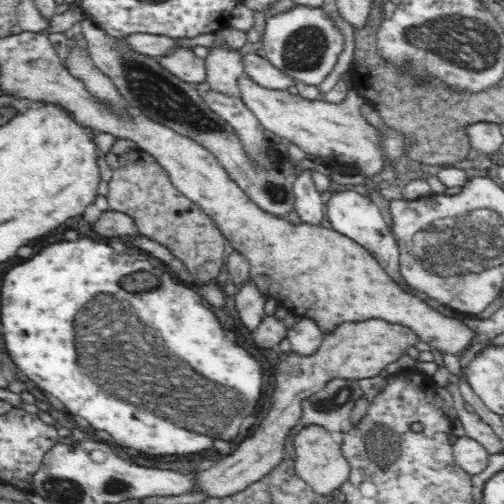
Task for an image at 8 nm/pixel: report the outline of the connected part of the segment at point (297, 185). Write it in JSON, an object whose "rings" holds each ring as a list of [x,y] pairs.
{"rings":[[[312,171],[302,172],[294,180],[293,191],[296,199],[295,211],[308,224],[324,224],[321,192],[316,189],[311,177]]]}

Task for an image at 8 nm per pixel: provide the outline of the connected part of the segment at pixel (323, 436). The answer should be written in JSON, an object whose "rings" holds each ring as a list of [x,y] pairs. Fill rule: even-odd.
{"rings":[[[307,424],[293,440],[298,458],[294,470],[316,495],[328,495],[349,479],[348,459],[341,454],[341,443],[334,440],[331,432],[319,424]]]}

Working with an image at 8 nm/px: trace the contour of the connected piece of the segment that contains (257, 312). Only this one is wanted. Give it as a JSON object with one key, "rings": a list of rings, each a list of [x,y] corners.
{"rings":[[[250,278],[238,288],[235,296],[234,300],[236,309],[240,313],[240,319],[250,331],[254,331],[266,313],[264,296]]]}

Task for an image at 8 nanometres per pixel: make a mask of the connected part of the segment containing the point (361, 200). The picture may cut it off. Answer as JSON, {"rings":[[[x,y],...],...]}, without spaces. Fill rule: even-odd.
{"rings":[[[345,190],[332,195],[325,208],[326,216],[328,216],[328,220],[336,232],[355,240],[364,249],[368,249],[368,252],[382,266],[382,269],[386,270],[393,280],[399,284],[400,289],[404,290],[404,293],[415,296],[412,288],[409,288],[408,284],[405,284],[405,281],[401,279],[400,249],[393,229],[384,220],[380,208],[372,200],[357,191]]]}

